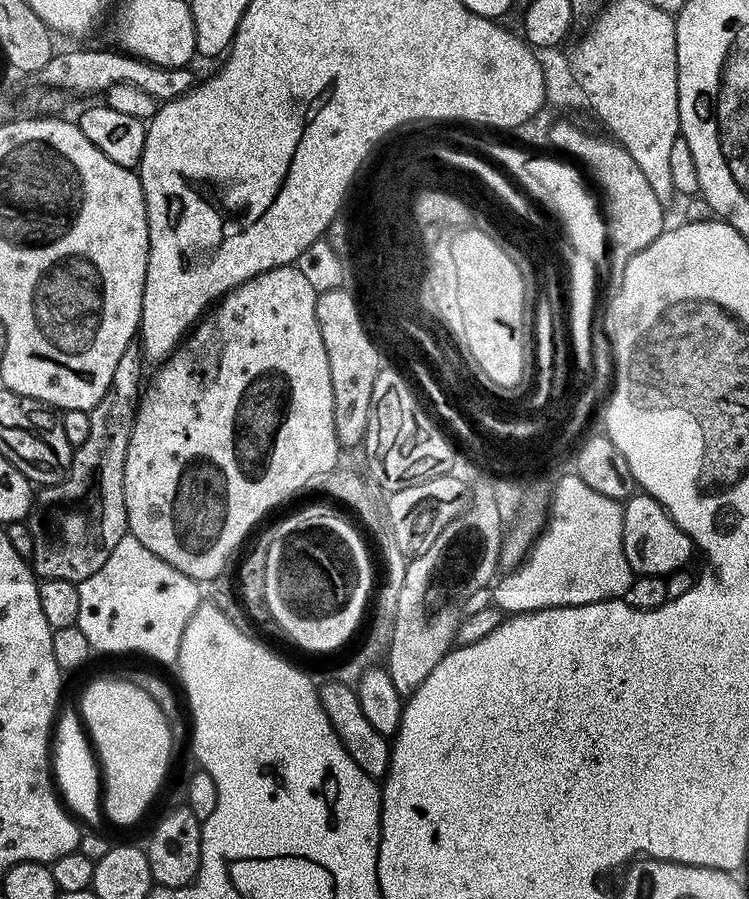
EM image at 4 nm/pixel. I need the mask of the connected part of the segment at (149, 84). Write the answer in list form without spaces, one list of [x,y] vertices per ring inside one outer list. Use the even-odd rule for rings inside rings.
[[[70,50],[57,51],[48,64],[38,73],[45,87],[58,89],[70,94],[90,94],[106,90],[116,84],[130,84],[158,98],[159,101],[172,100],[195,87],[196,77],[189,67],[158,67],[148,61],[139,60],[127,53],[115,50]]]

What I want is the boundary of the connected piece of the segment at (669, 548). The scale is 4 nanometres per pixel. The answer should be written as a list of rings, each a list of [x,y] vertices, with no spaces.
[[[633,494],[623,501],[623,506],[622,546],[635,575],[668,577],[671,572],[689,567],[688,559],[694,553],[692,540],[653,496]]]

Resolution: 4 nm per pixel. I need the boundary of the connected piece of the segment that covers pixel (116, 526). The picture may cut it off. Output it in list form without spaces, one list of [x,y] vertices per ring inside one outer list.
[[[136,342],[128,344],[126,350],[122,350],[122,358],[118,358],[118,366],[114,369],[114,378],[110,378],[106,394],[102,394],[102,398],[89,412],[90,434],[87,435],[86,442],[73,451],[72,466],[68,469],[67,476],[58,484],[39,489],[38,503],[30,516],[34,534],[34,554],[30,563],[33,572],[41,581],[66,579],[78,585],[81,580],[90,578],[95,571],[101,570],[103,563],[113,553],[114,546],[124,536],[129,535],[126,510],[126,450],[130,446],[130,434],[136,421],[136,407],[139,406],[142,395],[144,367],[144,349]]]

